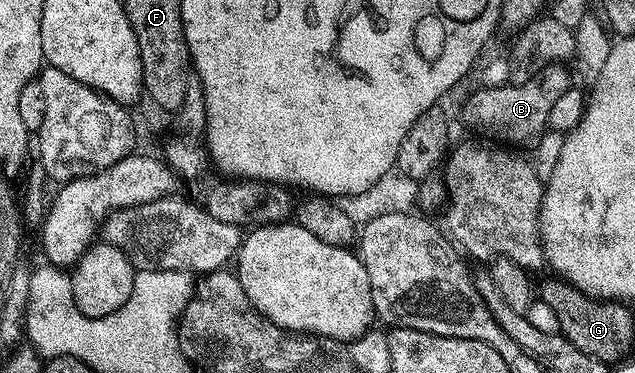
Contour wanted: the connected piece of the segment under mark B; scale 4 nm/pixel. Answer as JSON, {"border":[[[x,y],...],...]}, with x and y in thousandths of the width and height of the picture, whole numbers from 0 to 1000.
{"border":[[[885,169],[858,174],[844,204],[814,223],[772,228],[753,239],[728,282],[728,324],[754,370],[816,405],[839,402],[863,354],[863,306],[869,284],[901,236],[898,196]]]}

